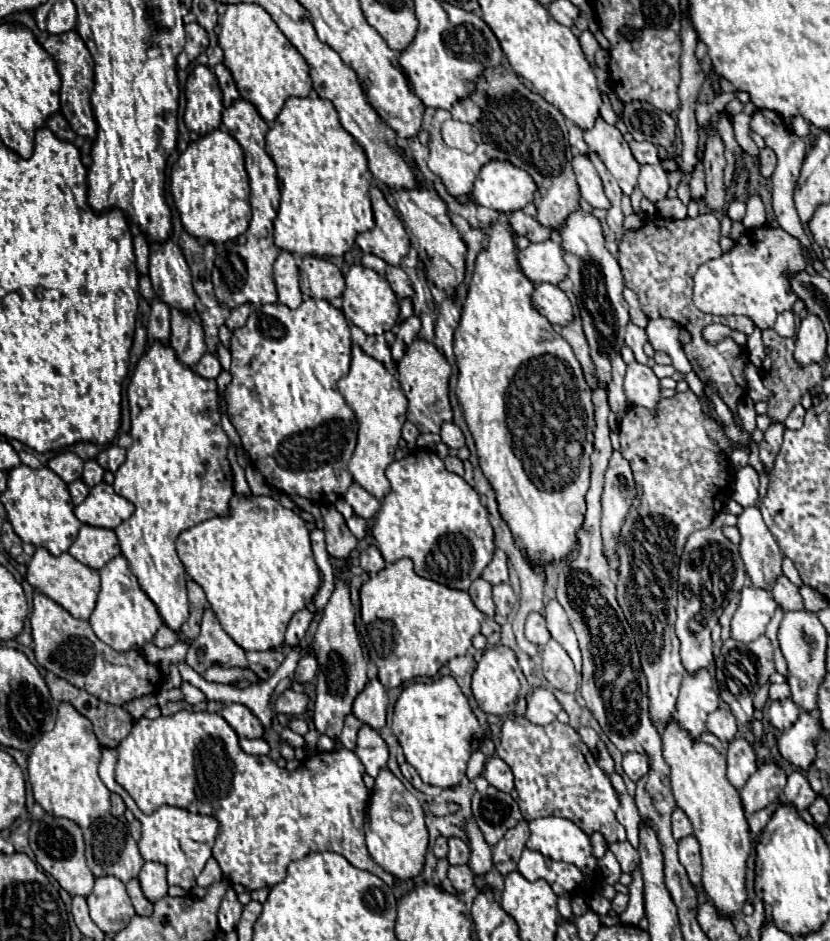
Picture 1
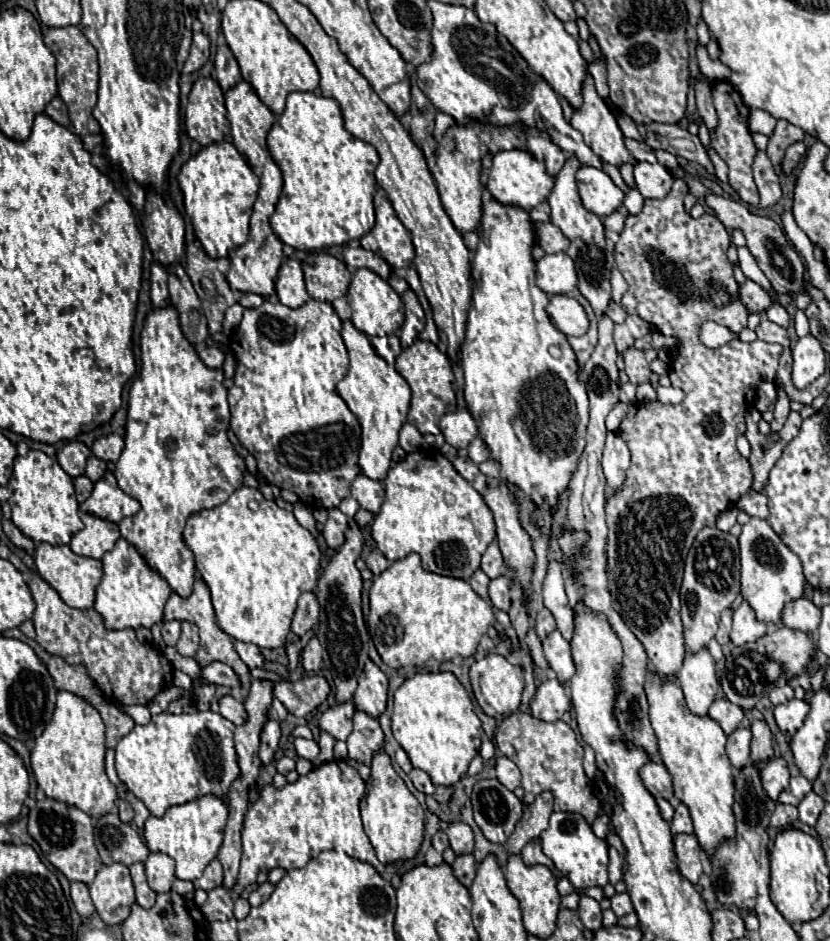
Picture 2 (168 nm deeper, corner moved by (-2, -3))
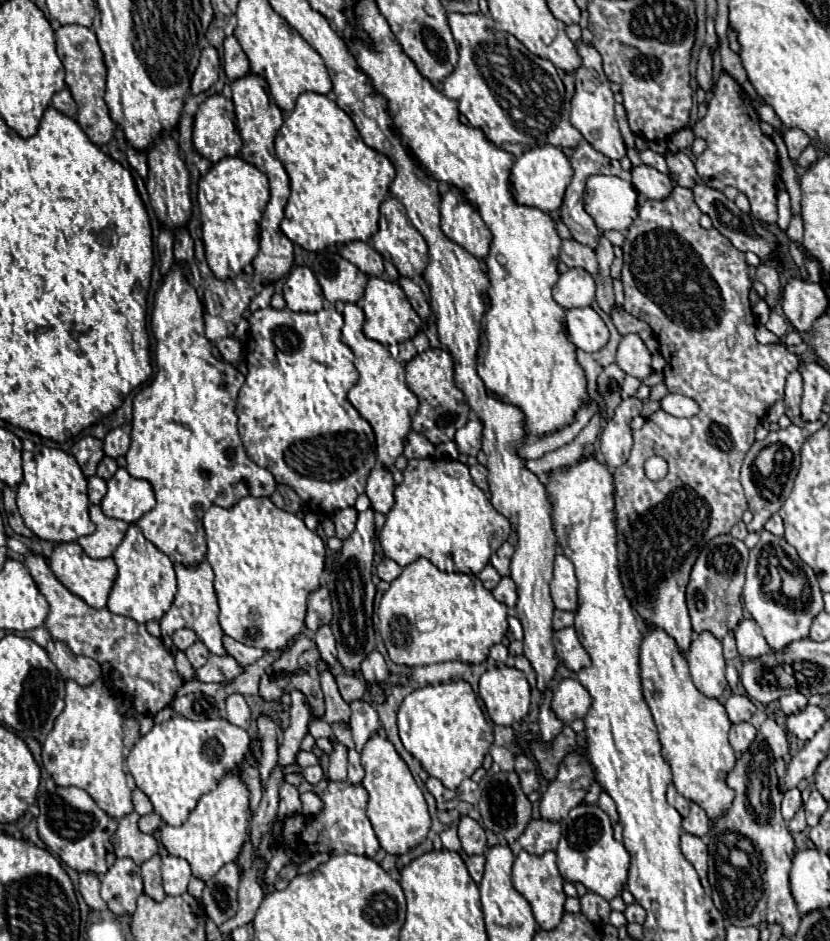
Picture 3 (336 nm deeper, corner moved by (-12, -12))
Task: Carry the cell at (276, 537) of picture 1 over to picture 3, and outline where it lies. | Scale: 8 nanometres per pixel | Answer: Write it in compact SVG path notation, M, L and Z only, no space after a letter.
M245 496L231 508L211 506L203 518L207 538L207 562L215 572L215 594L221 608L219 622L227 636L267 652L287 648L305 628L307 594L319 588L319 578L325 566L325 544L311 532L305 522L277 508L269 498Z

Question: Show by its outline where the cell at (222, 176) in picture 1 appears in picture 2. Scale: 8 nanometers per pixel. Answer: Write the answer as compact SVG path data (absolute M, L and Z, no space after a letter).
M219 141L203 147L181 167L177 181L183 191L185 213L209 257L225 257L247 241L249 219L259 191L259 177L231 143Z

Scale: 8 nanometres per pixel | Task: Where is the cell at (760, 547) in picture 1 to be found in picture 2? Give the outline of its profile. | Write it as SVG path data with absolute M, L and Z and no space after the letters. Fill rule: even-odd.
M751 517L749 523L743 525L743 531L739 535L739 547L741 547L741 595L749 605L755 609L757 619L765 623L777 623L781 619L781 609L785 607L787 601L797 599L803 595L803 585L805 585L805 575L801 571L801 561L799 557L789 551L781 539L775 535L775 531L769 527L765 519ZM771 551L775 551L777 565L771 563L771 559L761 559L771 557Z

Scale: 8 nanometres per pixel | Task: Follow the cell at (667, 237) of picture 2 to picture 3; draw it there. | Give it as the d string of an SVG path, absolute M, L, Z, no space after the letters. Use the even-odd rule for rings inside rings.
M675 186L669 194L669 198L665 200L645 200L643 206L639 208L639 216L637 220L629 226L627 234L625 234L625 242L623 242L623 272L621 272L621 280L625 286L625 310L631 312L633 316L637 316L639 320L647 322L653 328L655 338L661 344L661 356L663 360L669 364L665 366L665 386L669 392L675 394L683 394L693 398L699 404L699 414L695 414L693 418L675 418L663 410L651 414L647 418L647 424L641 430L633 432L633 448L629 454L629 460L619 466L613 474L615 474L615 510L617 510L617 548L619 548L619 570L621 570L621 582L625 588L625 596L629 598L631 606L635 608L637 616L641 620L645 620L649 626L657 626L663 628L669 636L673 636L677 640L677 646L687 652L691 640L693 640L693 630L691 630L691 620L689 620L689 612L685 606L685 588L689 582L689 572L693 568L693 562L697 560L699 550L717 534L729 534L731 528L741 520L743 512L747 510L747 500L743 494L743 486L739 482L739 468L741 462L749 450L749 446L755 442L755 426L759 424L759 420L767 414L767 408L771 404L775 404L777 400L783 400L783 388L785 388L785 380L791 372L795 372L799 368L799 356L791 354L783 344L769 344L763 346L755 340L755 316L751 312L751 304L749 304L749 290L751 290L751 278L749 278L749 266L745 262L745 254L739 252L723 234L719 234L715 228L705 230L699 224L701 212L697 208L697 204L693 202L693 192L689 188L683 186ZM651 456L661 456L667 460L669 464L669 474L661 480L661 482L653 482L645 476L643 472L643 464L647 458Z

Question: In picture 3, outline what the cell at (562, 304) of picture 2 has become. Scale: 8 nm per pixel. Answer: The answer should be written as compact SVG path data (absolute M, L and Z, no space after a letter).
M593 308L567 310L567 332L569 340L585 352L597 352L609 342L609 330Z

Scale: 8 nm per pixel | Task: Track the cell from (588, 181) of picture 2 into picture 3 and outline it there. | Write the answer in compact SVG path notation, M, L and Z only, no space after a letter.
M589 176L583 202L585 212L601 232L625 232L637 218L637 190L617 176Z

